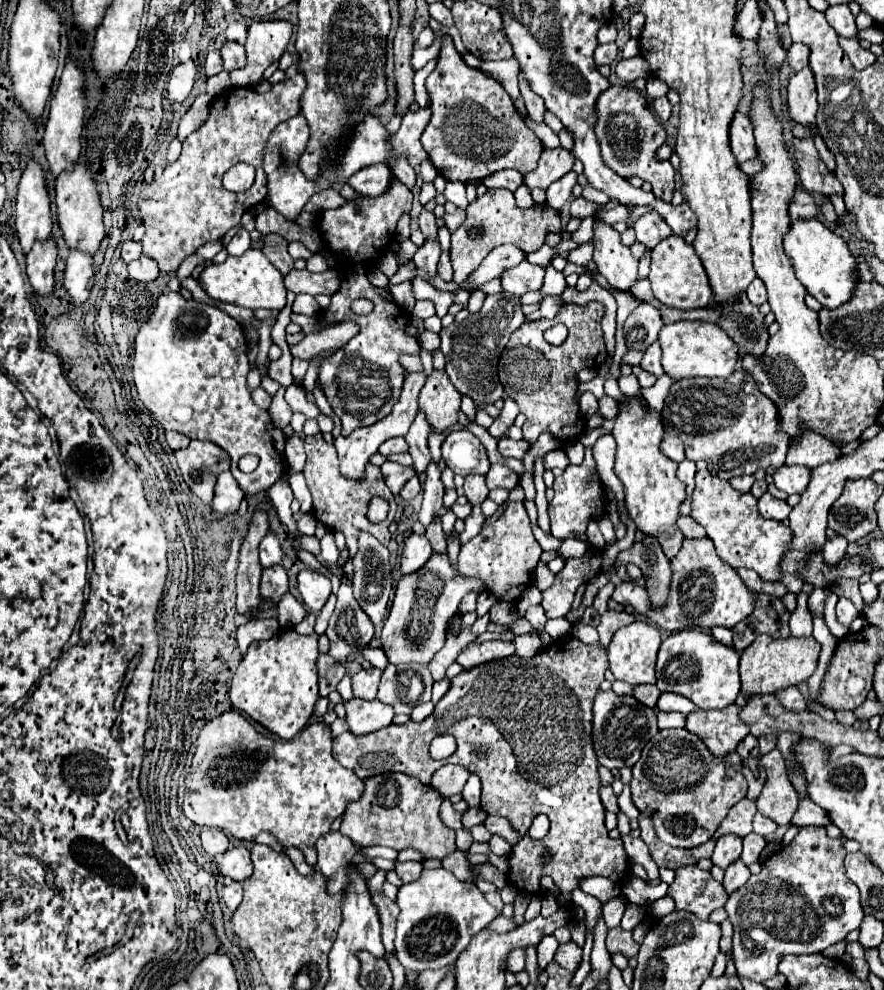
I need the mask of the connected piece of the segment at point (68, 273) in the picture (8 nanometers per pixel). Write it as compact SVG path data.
M78 249L70 251L64 269L64 287L72 295L74 303L84 303L94 285L94 263L86 253L78 253Z

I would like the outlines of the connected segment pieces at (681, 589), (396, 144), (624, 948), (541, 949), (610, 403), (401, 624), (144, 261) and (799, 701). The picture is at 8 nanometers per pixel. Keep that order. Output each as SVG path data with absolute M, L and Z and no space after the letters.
M708 537L702 539L684 539L684 545L680 553L670 561L672 563L672 587L668 595L668 603L664 609L648 611L646 603L646 591L632 583L620 583L614 593L612 601L620 605L632 605L636 613L644 615L648 621L656 623L660 629L666 631L680 631L686 627L698 627L698 629L710 629L714 625L722 625L732 629L738 621L748 617L754 611L756 593L748 591L742 579L738 577L736 569L730 567L726 561L722 561L716 555L716 549Z
M430 107L418 109L416 113L406 113L402 117L400 129L390 137L390 143L392 143L394 151L400 153L402 157L416 155L420 161L426 161L428 159L428 153L424 151L424 147L420 143L420 135L426 129L430 117L432 117Z
M614 927L614 929L608 929L606 949L610 955L622 953L626 959L632 959L638 955L640 945L632 939L632 931L624 931L622 927Z
M548 935L538 943L538 947L536 947L536 951L538 951L538 971L546 969L546 965L552 961L556 949L558 949L558 941L556 941L554 935Z
M602 397L598 403L600 403L600 411L602 411L604 415L608 415L608 417L616 417L616 415L618 415L618 401L616 401L616 399L612 399L612 397Z
M432 553L430 561L422 569L404 575L398 581L396 595L390 613L382 629L382 649L390 663L422 663L428 665L430 659L442 649L446 641L446 629L450 619L458 613L458 605L466 593L484 591L484 581L476 577L460 575L446 553Z
M140 257L128 265L130 277L136 281L154 281L158 277L158 265L150 257Z
M788 687L780 693L776 693L776 697L780 699L780 703L786 707L786 709L792 709L792 711L804 711L806 709L806 701L802 697L802 693L798 691L798 687Z

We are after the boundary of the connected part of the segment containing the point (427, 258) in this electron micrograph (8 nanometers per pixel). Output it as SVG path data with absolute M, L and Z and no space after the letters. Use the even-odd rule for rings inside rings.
M426 239L424 245L414 255L414 265L426 271L428 275L436 275L436 263L440 259L440 253L442 249L440 249L438 239Z

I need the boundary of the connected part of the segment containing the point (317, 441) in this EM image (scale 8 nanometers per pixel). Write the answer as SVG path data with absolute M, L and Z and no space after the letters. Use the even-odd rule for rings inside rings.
M320 433L312 435L312 437L306 437L304 445L306 445L306 457L308 459L306 459L306 465L304 465L302 473L304 473L308 489L312 493L312 507L314 507L312 513L314 513L314 519L320 521L320 523L326 523L326 527L330 531L340 531L346 537L346 549L348 549L350 559L358 551L358 533L360 531L370 531L382 545L388 545L390 537L392 537L390 531L388 531L388 525L394 521L396 501L394 501L394 495L390 493L390 489L386 487L386 483L382 479L380 467L368 463L366 465L365 478L362 481L350 481L338 469L338 457L336 457L334 445L326 443ZM374 495L380 495L380 497L384 497L390 503L390 513L388 513L386 521L378 523L378 525L370 525L368 519L366 519L368 501Z

